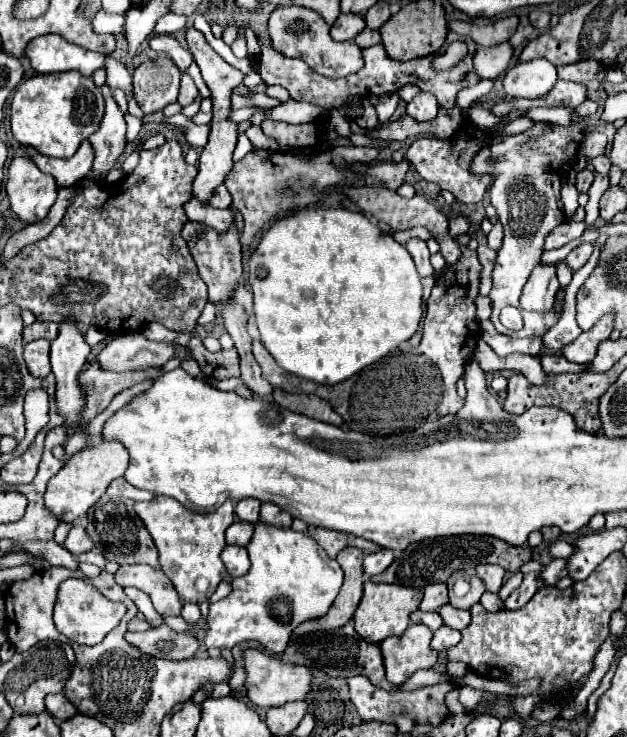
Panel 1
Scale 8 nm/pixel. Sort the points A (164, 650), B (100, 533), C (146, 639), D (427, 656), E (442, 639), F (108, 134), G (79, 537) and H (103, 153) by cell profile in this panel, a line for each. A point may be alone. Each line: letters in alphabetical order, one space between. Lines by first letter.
A C
B
D
E
F H
G

